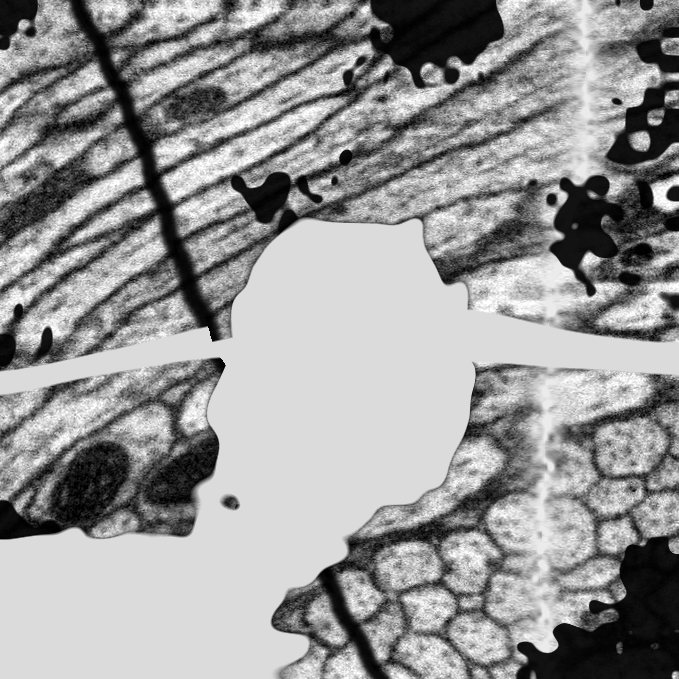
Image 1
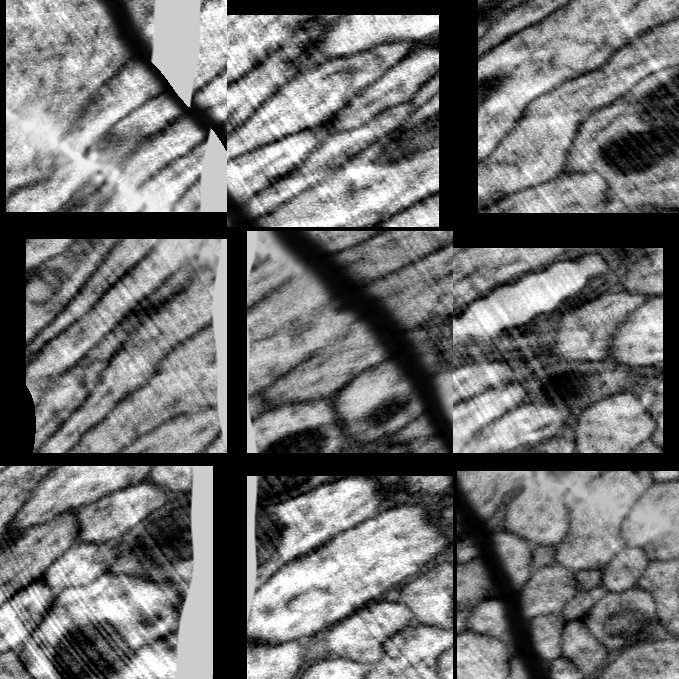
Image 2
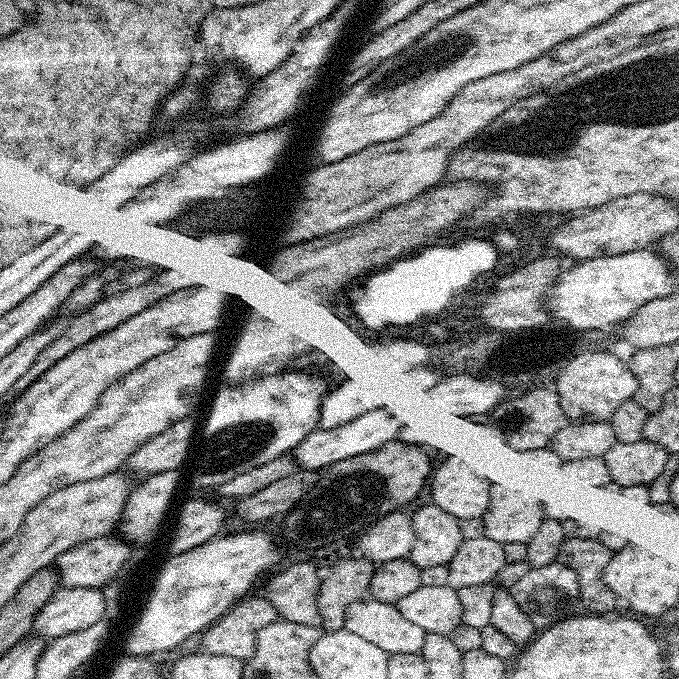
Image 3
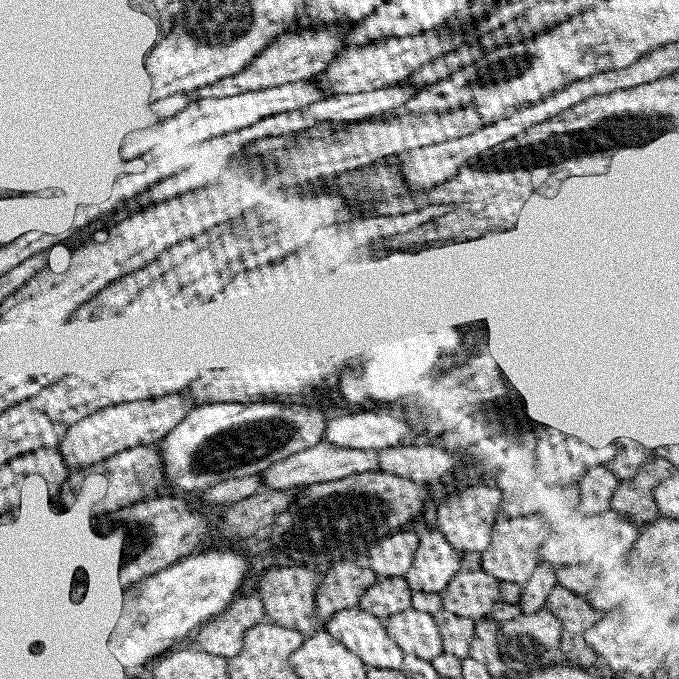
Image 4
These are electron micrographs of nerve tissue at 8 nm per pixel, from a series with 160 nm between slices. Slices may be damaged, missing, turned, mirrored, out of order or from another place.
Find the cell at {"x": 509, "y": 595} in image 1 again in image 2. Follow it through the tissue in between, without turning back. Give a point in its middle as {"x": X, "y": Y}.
{"x": 551, "y": 587}

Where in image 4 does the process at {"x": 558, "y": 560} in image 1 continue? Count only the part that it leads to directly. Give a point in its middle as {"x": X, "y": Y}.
{"x": 513, "y": 551}

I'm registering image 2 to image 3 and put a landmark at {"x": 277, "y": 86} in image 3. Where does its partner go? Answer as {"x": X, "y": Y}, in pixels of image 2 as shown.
{"x": 247, "y": 81}

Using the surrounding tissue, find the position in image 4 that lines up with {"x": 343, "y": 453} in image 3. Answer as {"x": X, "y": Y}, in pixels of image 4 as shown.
{"x": 364, "y": 466}

